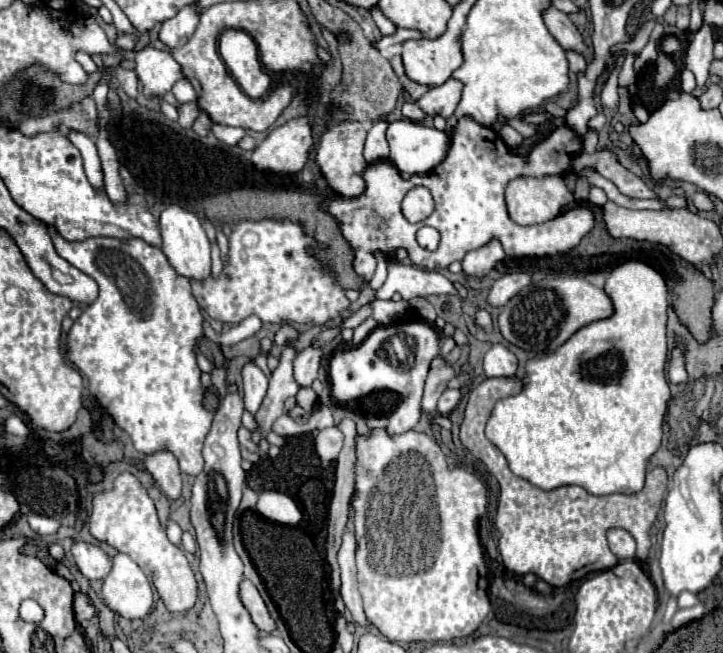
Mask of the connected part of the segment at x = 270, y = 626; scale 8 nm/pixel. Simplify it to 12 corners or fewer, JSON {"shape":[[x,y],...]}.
{"shape":[[242,580],[240,598],[262,632],[274,632],[260,592],[250,580]]}

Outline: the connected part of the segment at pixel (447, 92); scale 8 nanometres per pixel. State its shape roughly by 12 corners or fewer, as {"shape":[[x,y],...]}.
{"shape":[[448,78],[432,86],[418,106],[430,116],[450,118],[464,84]]}

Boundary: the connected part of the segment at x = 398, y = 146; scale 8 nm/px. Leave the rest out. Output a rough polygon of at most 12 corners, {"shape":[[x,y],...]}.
{"shape":[[408,118],[386,130],[400,172],[426,174],[448,134]]}

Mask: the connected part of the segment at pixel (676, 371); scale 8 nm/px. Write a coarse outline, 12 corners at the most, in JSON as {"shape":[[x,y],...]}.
{"shape":[[680,348],[672,352],[668,378],[674,384],[686,380]]}

